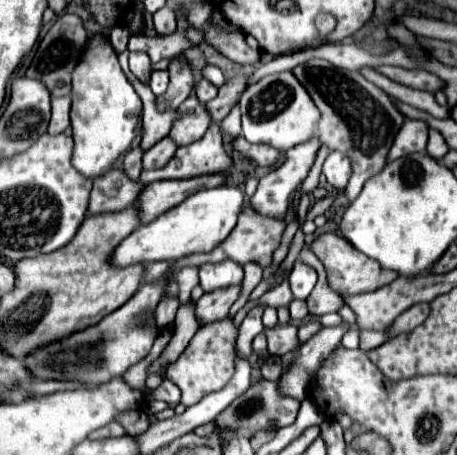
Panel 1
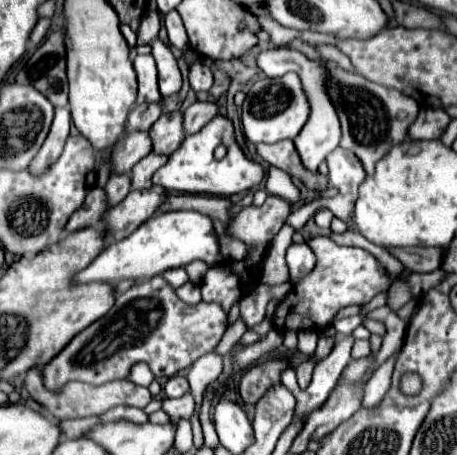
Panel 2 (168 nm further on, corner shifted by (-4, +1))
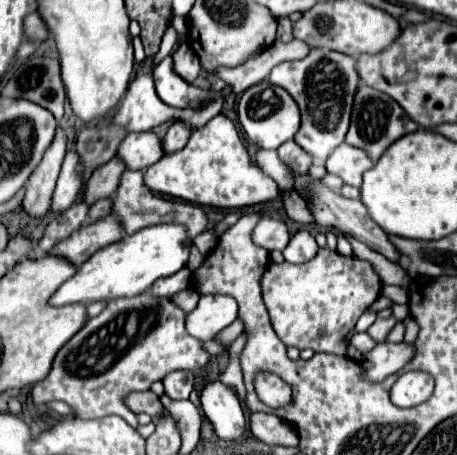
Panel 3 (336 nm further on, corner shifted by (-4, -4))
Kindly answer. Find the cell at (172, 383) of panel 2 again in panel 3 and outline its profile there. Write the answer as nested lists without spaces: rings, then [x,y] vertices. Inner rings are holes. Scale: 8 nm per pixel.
[[[178,370],[178,372],[172,372],[170,376],[166,376],[166,380],[162,380],[162,384],[170,398],[186,400],[194,388],[194,374]]]

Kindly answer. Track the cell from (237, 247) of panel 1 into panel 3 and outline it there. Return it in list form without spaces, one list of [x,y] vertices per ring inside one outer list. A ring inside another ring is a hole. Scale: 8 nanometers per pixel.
[[[126,170],[120,178],[120,186],[112,200],[114,200],[112,212],[118,212],[118,216],[122,216],[122,228],[126,228],[126,234],[134,234],[146,226],[168,222],[168,224],[186,224],[186,232],[190,232],[190,238],[194,238],[200,232],[204,232],[206,224],[208,224],[208,218],[200,206],[194,206],[188,202],[172,202],[172,200],[164,200],[160,196],[154,196],[144,184],[142,170]]]

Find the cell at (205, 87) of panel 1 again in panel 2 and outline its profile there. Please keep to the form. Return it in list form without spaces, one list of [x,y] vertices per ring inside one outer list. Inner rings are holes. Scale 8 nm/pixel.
[[[202,61],[190,65],[190,87],[192,87],[196,93],[206,93],[206,91],[210,91],[212,83],[214,83],[214,77],[212,77],[212,71],[210,71],[208,65],[204,65]]]

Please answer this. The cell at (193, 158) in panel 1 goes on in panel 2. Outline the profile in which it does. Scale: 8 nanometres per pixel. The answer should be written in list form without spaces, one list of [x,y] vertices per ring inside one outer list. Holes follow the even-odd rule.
[[[218,115],[208,125],[204,125],[198,133],[188,135],[186,141],[168,157],[168,163],[160,167],[152,183],[162,185],[168,191],[180,191],[180,193],[212,193],[212,195],[234,195],[240,191],[248,191],[254,185],[258,185],[264,179],[262,165],[250,161],[244,157],[242,149],[234,141],[234,127],[232,123]],[[224,143],[228,147],[228,153],[224,159],[214,157],[214,149]]]

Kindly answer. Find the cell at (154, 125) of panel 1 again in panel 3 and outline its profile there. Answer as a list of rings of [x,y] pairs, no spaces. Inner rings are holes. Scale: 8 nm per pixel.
[[[112,158],[102,168],[94,170],[86,182],[86,188],[82,192],[82,200],[86,200],[88,204],[94,204],[94,200],[110,198],[116,192],[124,170],[126,170],[126,166],[118,158]]]

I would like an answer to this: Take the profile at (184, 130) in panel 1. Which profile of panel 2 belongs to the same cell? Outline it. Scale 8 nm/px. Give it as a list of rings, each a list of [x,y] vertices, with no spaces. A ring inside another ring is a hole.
[[[182,111],[164,113],[150,129],[150,137],[154,141],[154,153],[172,155],[180,143],[186,139],[186,131],[182,131]]]

